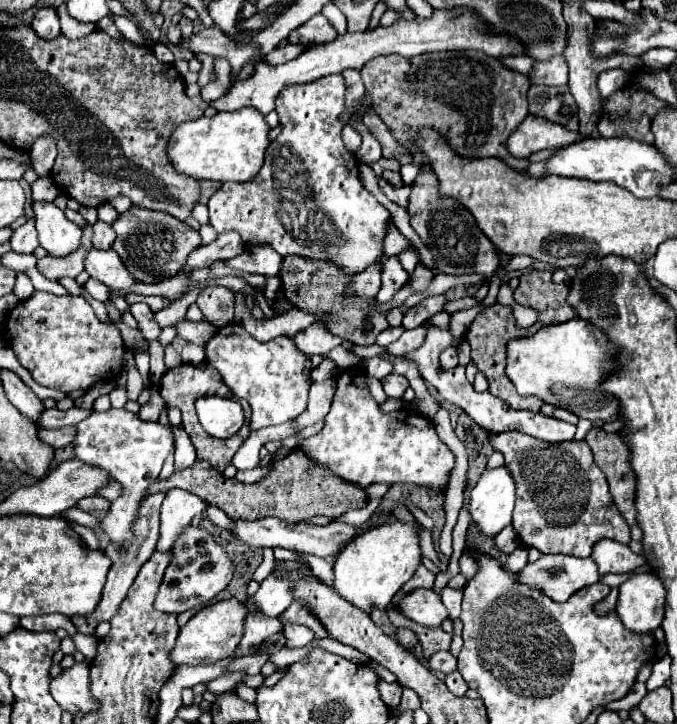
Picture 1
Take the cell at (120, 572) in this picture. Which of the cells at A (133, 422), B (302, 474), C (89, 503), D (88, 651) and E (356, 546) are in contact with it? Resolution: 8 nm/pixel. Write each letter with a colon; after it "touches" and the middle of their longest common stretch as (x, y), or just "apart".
A: touches (133, 527)
B: touches (156, 492)
C: apart
D: touches (86, 634)
E: apart

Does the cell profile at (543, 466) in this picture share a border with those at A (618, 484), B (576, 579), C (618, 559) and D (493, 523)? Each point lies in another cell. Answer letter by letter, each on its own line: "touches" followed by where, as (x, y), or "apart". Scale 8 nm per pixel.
A: touches (607, 483)
B: touches (567, 554)
C: touches (610, 539)
D: touches (515, 491)

